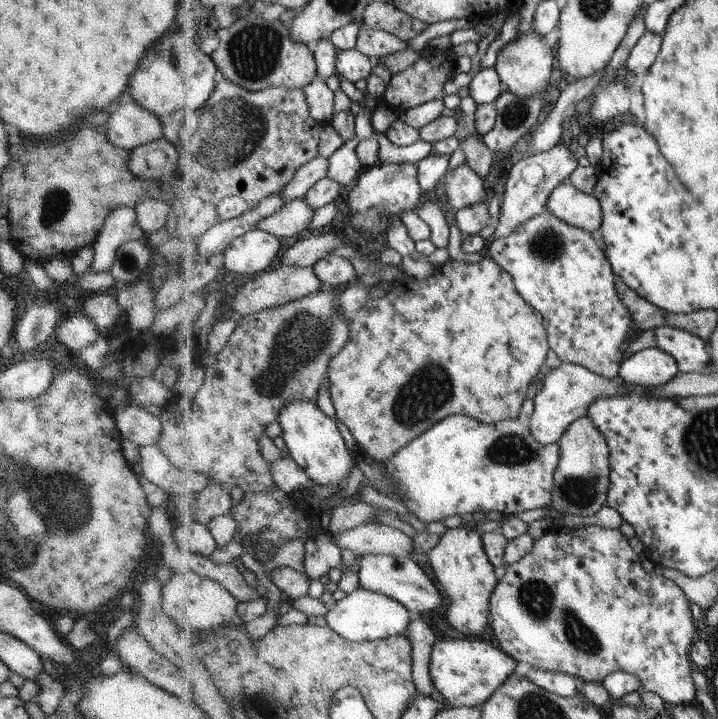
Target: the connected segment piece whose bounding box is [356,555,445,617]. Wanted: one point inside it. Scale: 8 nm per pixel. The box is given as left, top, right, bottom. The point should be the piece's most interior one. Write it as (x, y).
(400, 577)

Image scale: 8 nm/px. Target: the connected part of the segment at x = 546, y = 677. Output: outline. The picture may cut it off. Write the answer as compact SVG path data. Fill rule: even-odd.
M531 667L525 677L540 688L560 697L573 697L580 693L581 685L577 678L565 672L554 672Z

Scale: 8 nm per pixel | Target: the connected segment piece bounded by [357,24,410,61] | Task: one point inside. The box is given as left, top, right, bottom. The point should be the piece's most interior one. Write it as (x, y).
(376, 43)

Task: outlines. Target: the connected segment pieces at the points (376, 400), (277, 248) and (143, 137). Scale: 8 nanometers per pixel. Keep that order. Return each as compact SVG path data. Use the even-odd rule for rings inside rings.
M490 257L483 258L476 263L449 260L438 267L435 273L426 280L418 280L414 276L406 274L400 280L396 280L394 288L388 290L388 296L380 296L364 305L358 316L351 320L349 343L330 363L328 383L337 411L336 415L352 432L358 445L358 452L371 456L380 465L388 463L404 447L408 447L447 416L466 415L486 424L497 424L498 421L518 417L520 406L526 398L526 390L528 390L532 378L540 372L540 368L546 360L546 354L548 354L548 344L546 344L546 330L542 324L542 315L518 292L510 273L507 273Z
M260 228L237 238L226 250L227 276L240 274L260 275L278 260L282 252L279 236Z
M136 102L119 106L107 124L107 137L131 151L164 136L163 119Z

